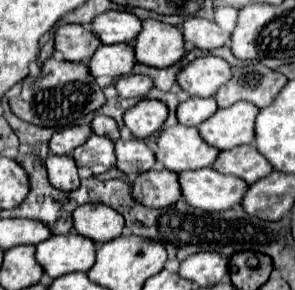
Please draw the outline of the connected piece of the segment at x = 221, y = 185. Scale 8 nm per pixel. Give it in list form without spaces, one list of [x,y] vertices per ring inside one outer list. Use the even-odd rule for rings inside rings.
[[[214,168],[180,172],[182,196],[204,212],[222,212],[242,202],[248,184],[236,176],[226,176]]]

